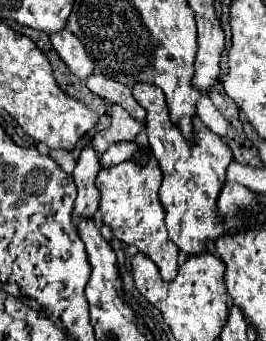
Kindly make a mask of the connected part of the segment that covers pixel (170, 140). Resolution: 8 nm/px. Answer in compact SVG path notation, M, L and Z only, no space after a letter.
M133 84L131 90L133 98L147 110L145 130L149 136L149 146L163 172L163 184L159 194L161 204L167 212L165 222L169 238L185 254L205 252L205 240L215 240L225 232L217 216L215 202L221 192L221 186L225 184L225 170L233 160L231 148L215 132L211 132L197 116L193 116L193 142L185 140L181 130L171 124L161 88L153 84Z

